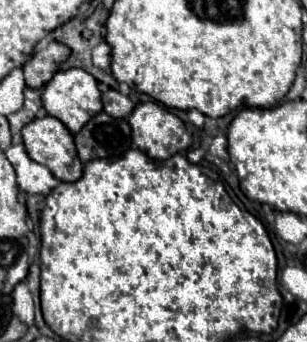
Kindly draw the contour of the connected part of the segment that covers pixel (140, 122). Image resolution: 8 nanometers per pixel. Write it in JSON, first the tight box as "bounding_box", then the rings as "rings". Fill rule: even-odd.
{"bounding_box":[128,102,190,160],"rings":[[[156,102],[138,104],[128,118],[134,144],[152,160],[166,160],[190,148],[184,122]]]}

